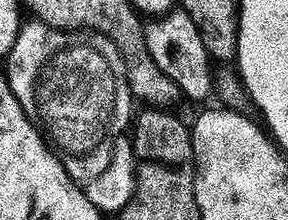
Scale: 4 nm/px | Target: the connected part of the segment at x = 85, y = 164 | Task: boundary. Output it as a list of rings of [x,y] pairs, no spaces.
[[[92,33],[92,79],[32,79],[32,109],[24,112],[48,146],[63,156],[69,175],[91,177],[106,167],[113,142],[129,130],[134,119],[132,103],[126,65],[118,49],[104,35]]]

